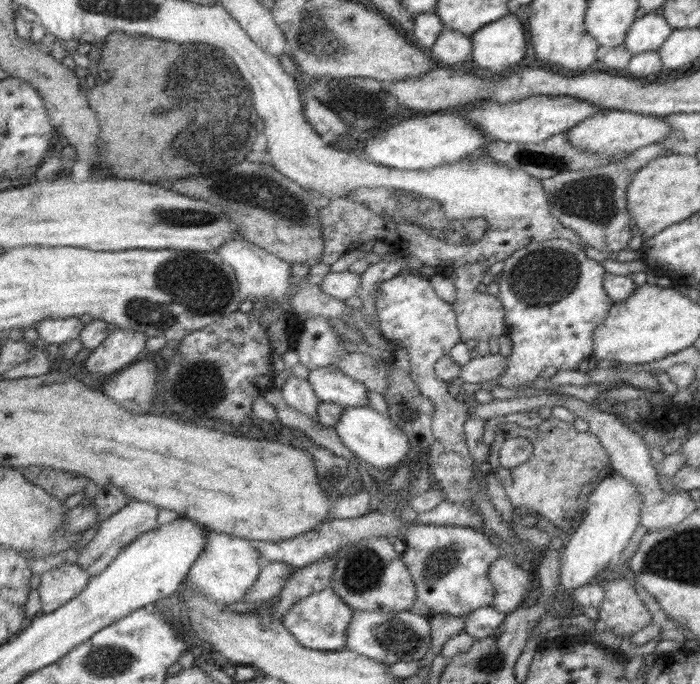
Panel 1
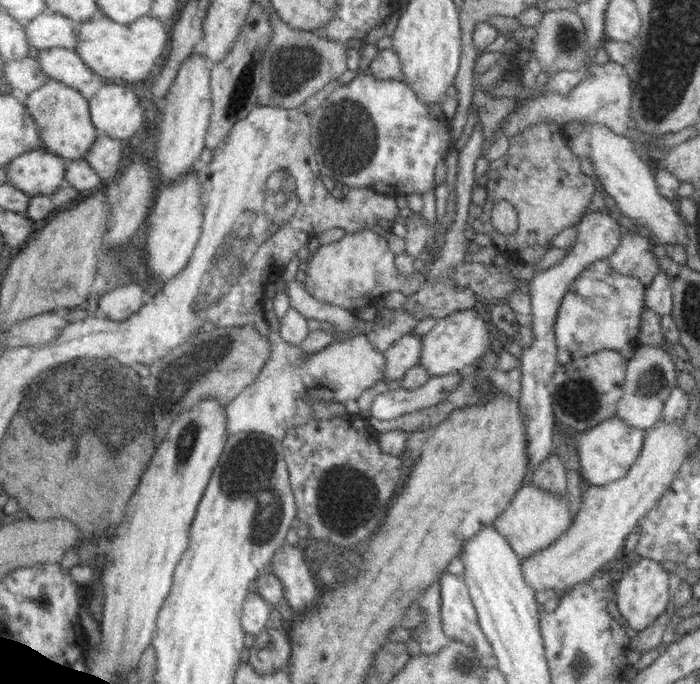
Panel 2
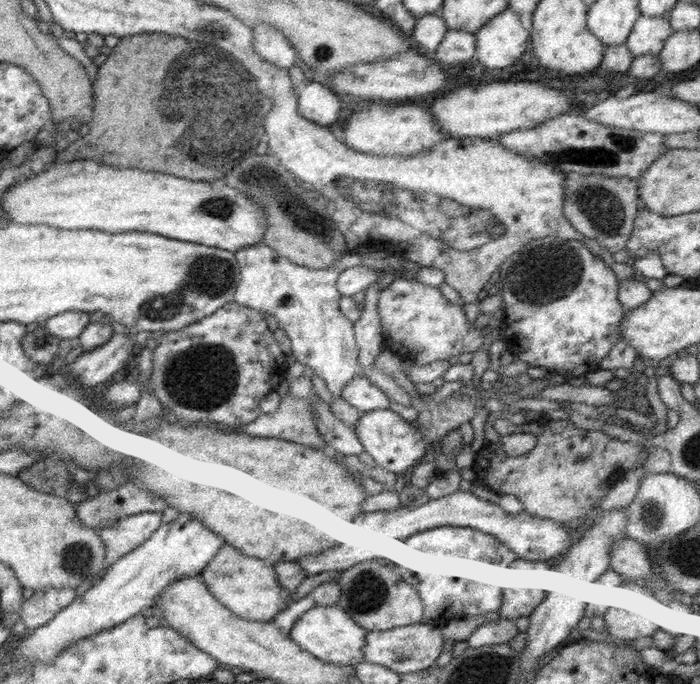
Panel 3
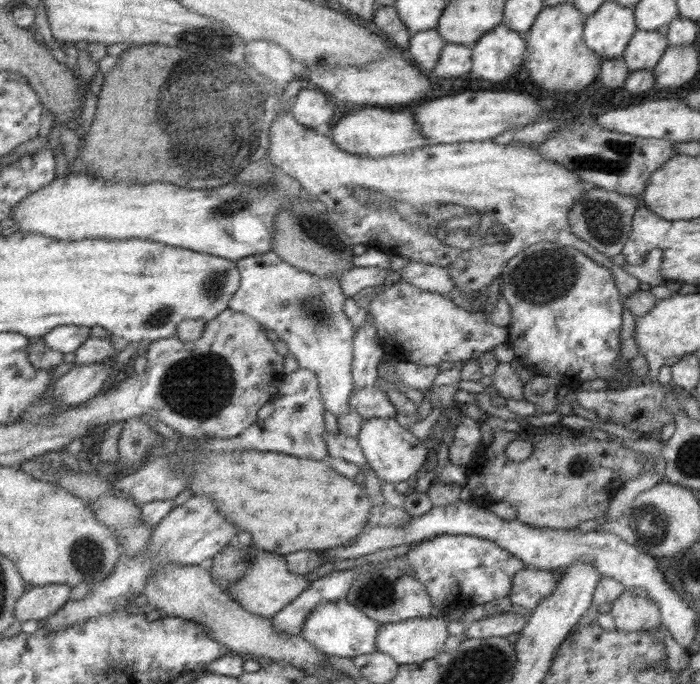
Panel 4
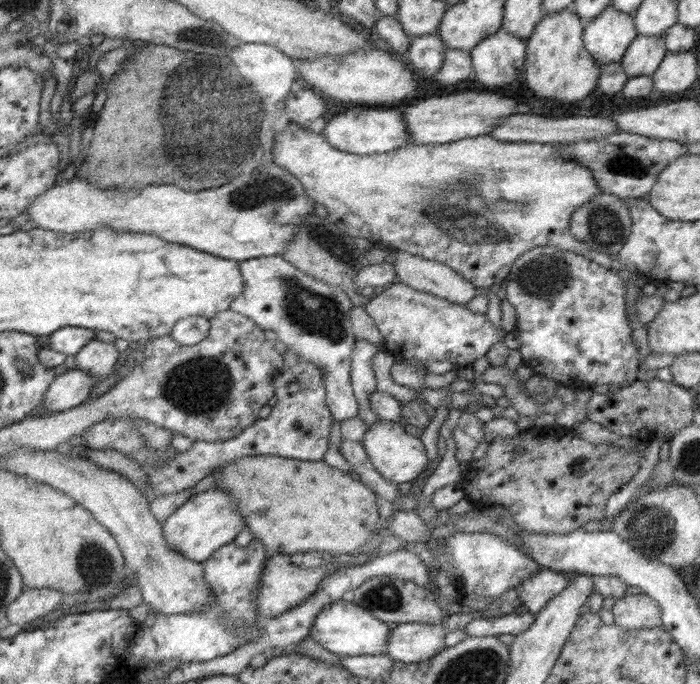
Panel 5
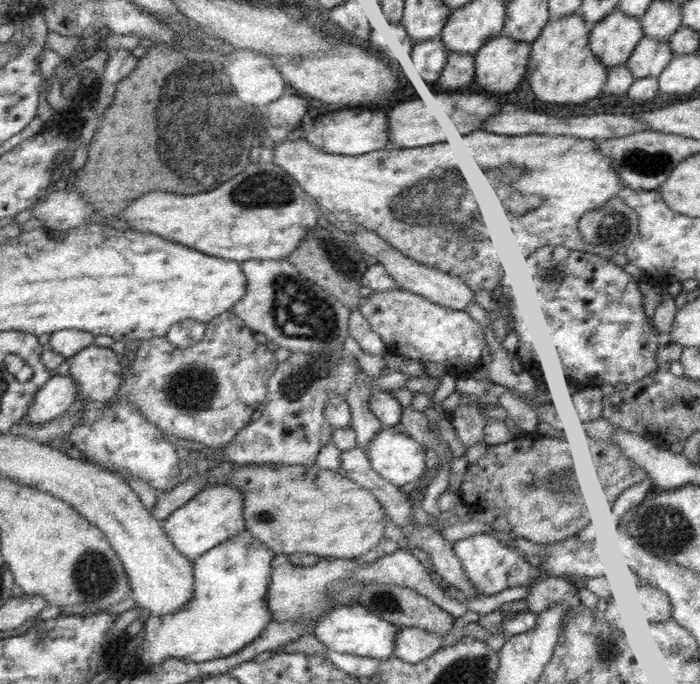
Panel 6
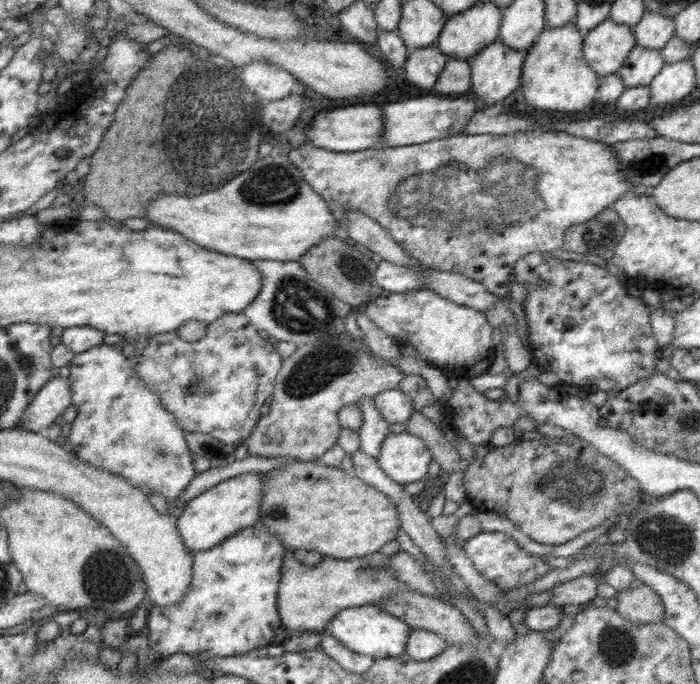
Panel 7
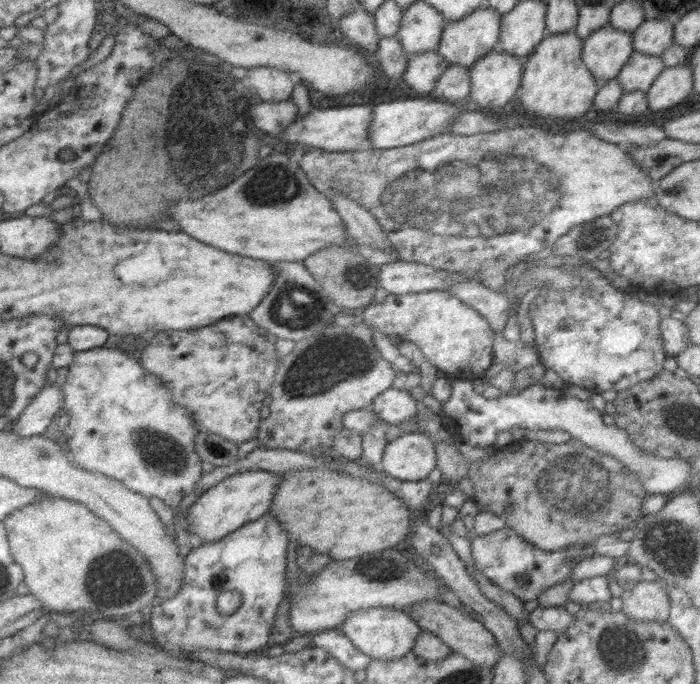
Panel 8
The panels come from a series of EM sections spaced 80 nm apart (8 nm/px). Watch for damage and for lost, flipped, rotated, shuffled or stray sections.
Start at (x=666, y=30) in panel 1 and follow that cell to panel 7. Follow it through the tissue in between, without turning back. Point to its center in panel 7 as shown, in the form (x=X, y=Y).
(x=639, y=68)

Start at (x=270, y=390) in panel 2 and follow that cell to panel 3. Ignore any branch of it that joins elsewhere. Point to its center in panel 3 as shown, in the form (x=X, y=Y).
(x=303, y=302)

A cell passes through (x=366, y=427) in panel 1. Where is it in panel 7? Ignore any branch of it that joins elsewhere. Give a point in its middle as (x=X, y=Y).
(x=404, y=458)

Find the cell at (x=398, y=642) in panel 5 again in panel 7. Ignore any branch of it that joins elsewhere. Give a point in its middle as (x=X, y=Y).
(x=422, y=645)

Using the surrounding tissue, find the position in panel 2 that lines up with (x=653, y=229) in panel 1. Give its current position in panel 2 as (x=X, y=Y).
(x=334, y=19)

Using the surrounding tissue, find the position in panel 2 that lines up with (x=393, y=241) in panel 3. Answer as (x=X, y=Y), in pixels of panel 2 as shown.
(x=268, y=271)

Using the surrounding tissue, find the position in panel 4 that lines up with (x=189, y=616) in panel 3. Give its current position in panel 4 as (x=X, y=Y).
(x=192, y=607)

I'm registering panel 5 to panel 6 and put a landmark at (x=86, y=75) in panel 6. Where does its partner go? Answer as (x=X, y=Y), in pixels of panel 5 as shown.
(x=89, y=74)

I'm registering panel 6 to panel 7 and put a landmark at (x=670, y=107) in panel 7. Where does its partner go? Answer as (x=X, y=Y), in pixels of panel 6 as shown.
(x=678, y=104)

